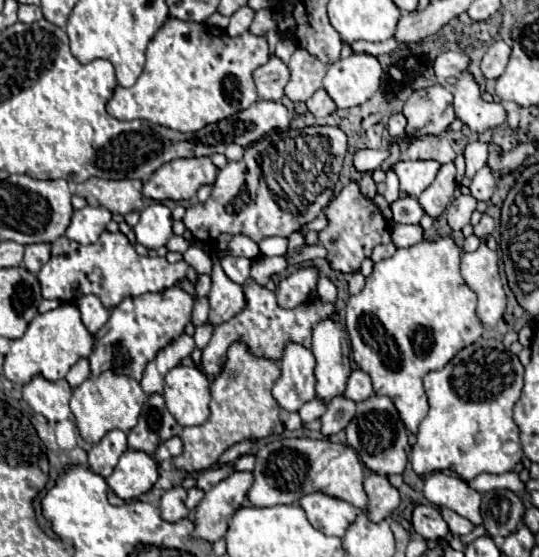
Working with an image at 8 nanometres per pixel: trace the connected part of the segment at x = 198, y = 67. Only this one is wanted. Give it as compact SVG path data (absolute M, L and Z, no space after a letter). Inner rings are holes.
M167 19L163 27L147 45L147 63L141 77L129 89L115 87L113 97L107 101L107 113L115 119L147 119L157 125L175 131L199 131L209 123L217 123L229 115L235 115L257 101L257 89L253 71L269 61L269 45L265 37L257 37L249 31L237 37L229 37L223 29L207 23L187 23L179 19Z

